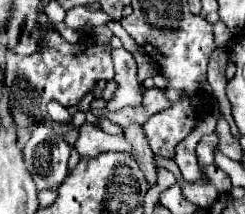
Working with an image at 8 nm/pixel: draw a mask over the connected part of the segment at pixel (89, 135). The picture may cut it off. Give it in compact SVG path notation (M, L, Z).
M84 124L80 128L80 136L78 136L74 148L80 152L80 156L88 156L88 158L94 158L108 150L132 152L132 146L124 136L110 136L92 124Z

